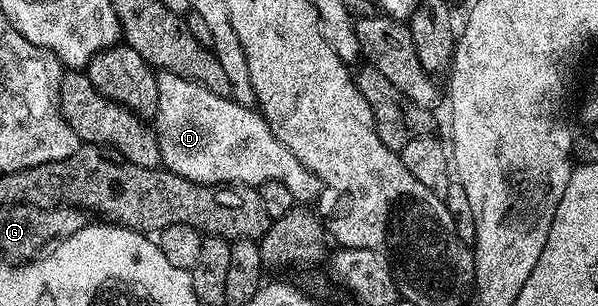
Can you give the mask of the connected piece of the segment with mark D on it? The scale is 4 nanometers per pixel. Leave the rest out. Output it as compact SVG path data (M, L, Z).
M170 71L157 76L157 109L151 116L157 132L164 170L174 171L187 181L210 185L256 185L263 181L283 181L298 204L313 202L323 184L297 160L295 153L271 133L265 119L252 106L245 106L211 93L203 85Z

